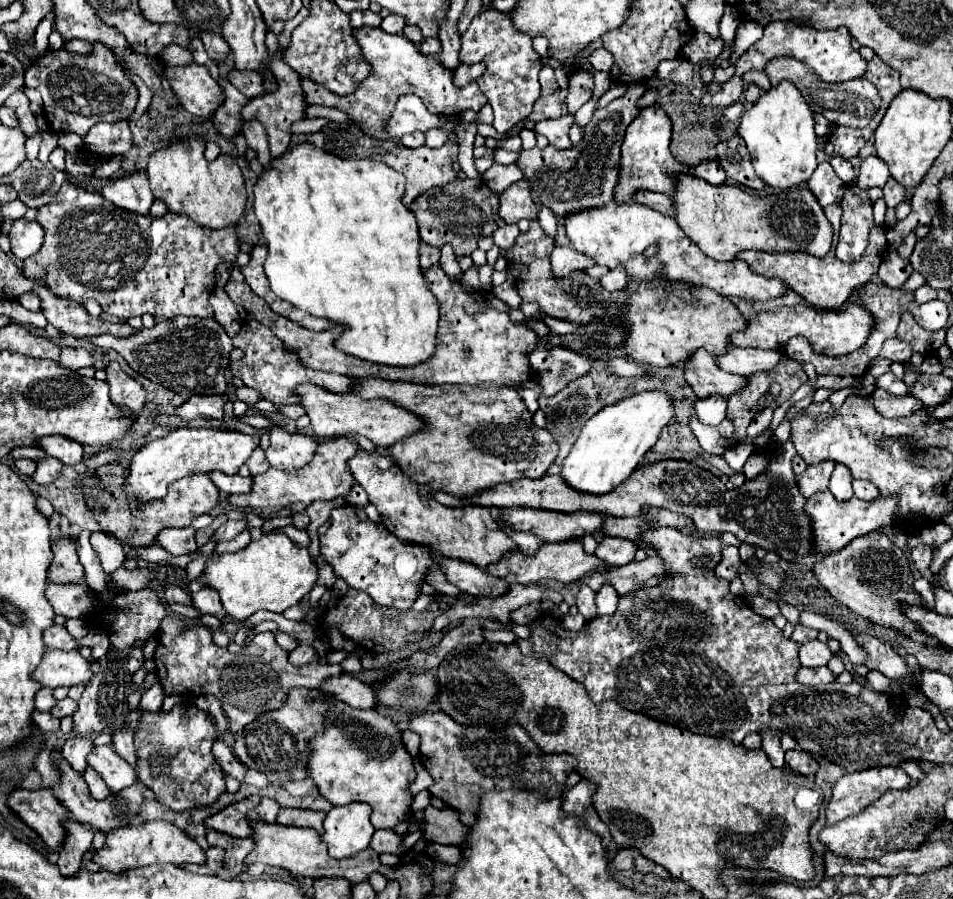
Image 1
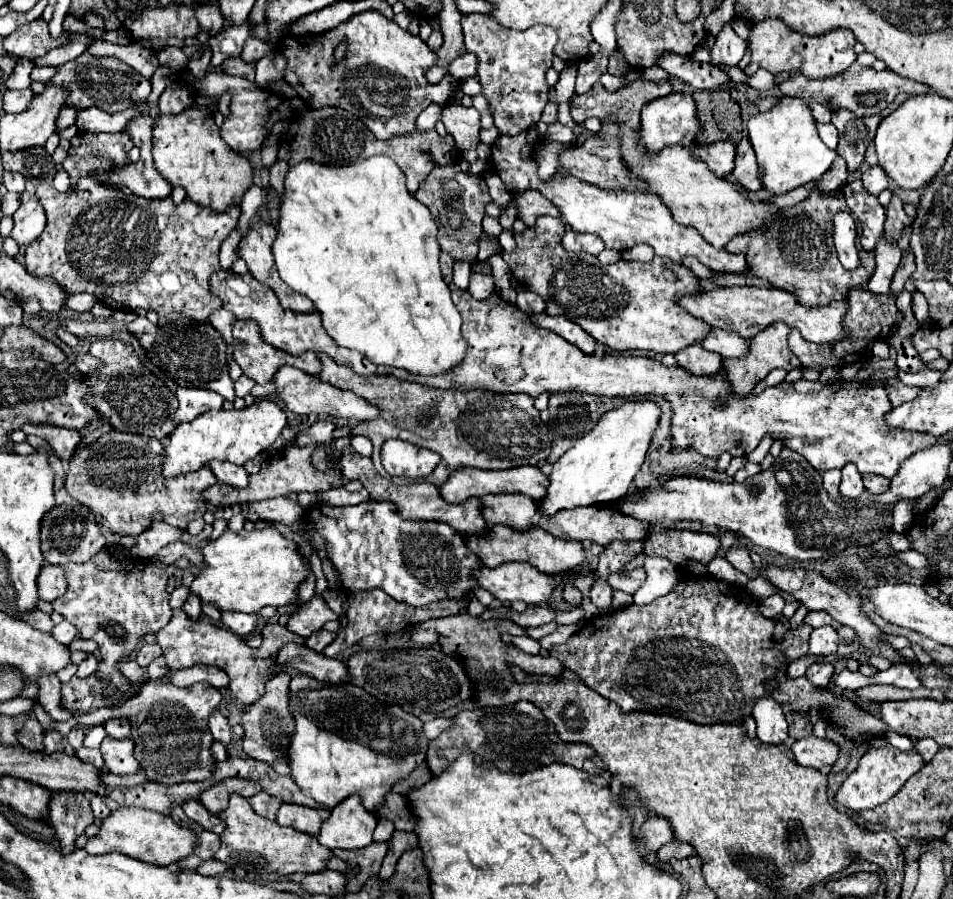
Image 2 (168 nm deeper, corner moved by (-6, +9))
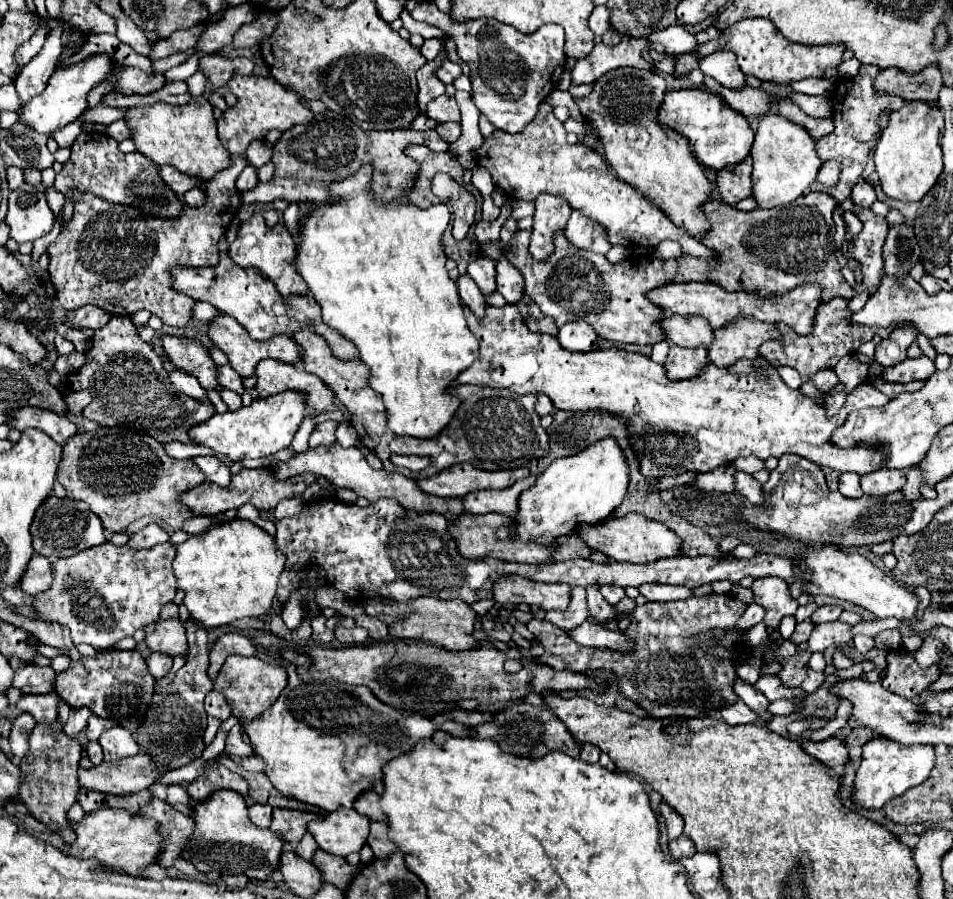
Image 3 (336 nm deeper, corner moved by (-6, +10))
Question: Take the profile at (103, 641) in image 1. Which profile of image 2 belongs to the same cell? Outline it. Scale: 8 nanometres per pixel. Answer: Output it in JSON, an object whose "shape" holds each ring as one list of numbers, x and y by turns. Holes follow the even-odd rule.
{"shape":[[62,621,62,623,58,623,58,625,54,625,52,627,52,631,50,631,50,635,58,641,58,643,62,643,62,645,68,645,70,641,74,641,74,637,76,637,76,627,72,625,72,623,66,623,66,621]]}

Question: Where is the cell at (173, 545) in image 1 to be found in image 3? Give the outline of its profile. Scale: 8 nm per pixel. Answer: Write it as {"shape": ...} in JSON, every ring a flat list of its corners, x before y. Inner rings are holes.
{"shape":[[152,522,152,524,148,524,146,528,138,530,138,532,130,538,128,546,136,548,136,550,144,550,144,548,152,548,152,546,156,546,156,544,162,544,162,542,166,542,166,540,170,540,170,536,168,536,158,524]]}

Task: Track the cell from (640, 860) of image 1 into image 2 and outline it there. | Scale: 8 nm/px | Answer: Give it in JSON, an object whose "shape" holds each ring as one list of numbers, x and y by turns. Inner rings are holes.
{"shape":[[670,841,666,843,660,851,658,851,658,859,662,863,668,863,670,859,686,859,694,855,694,847,690,843,682,843,682,841]]}

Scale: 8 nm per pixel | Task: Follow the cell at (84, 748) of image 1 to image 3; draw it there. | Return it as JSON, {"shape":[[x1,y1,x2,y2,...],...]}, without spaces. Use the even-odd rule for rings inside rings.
{"shape":[[74,708,70,712,70,718,68,718,66,726,64,726,64,734,70,736,70,738,78,736,86,728,86,722,88,722,90,716,92,716,90,710,86,710,86,708]]}

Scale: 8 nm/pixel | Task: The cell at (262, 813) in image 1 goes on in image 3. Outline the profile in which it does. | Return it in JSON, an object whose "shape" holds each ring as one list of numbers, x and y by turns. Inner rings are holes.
{"shape":[[252,804,248,808,250,820,260,826,260,828,268,828,270,826,270,818,272,818,272,806,262,806,262,804]]}

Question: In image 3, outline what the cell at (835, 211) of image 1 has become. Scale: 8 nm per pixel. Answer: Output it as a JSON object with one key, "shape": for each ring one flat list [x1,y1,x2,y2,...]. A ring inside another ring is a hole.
{"shape":[[810,192,790,206,770,210,756,208,750,212,742,212,718,200,706,202,704,212,712,222,712,230,700,242,718,254,718,262,708,274,710,280,726,290,746,290,764,300,780,298,798,284,814,280,822,286,822,302,830,302,834,296,854,298,856,290,842,278,834,254,832,214,836,208,834,198,824,192]]}

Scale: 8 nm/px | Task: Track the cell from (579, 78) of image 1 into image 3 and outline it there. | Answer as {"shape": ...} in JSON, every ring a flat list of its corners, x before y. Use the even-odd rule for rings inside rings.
{"shape":[[624,68,624,74,612,70,606,72,600,80,598,80,598,88,584,98,574,98,574,102,578,104,582,116,590,122,594,122,598,136,600,136,600,144,604,148,604,158,608,160,608,164,612,166,614,174,632,184,636,190,640,190,644,196,648,196,658,208,662,208,670,220,684,228,690,236,694,238,704,238,706,232,710,232,710,222,706,218,706,214,702,214,702,202,708,202,712,198,712,182,706,178,702,164,694,158,688,140,684,136,680,136,678,132,674,132,668,126,662,126,656,118,658,108,664,100,666,94,666,80,662,74,654,72,654,70,638,70,638,68]]}

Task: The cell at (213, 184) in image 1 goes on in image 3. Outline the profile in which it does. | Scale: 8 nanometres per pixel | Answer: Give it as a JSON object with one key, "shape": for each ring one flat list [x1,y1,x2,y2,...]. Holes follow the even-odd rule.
{"shape":[[206,96,192,98,184,106,166,102,132,106,126,110,126,122,130,122,130,128,134,130,132,140,136,144,136,150,148,156,158,166,170,164,182,174,190,174,192,178,208,182,214,174,226,170,226,166,230,166,232,162,228,150,218,142,216,118]]}

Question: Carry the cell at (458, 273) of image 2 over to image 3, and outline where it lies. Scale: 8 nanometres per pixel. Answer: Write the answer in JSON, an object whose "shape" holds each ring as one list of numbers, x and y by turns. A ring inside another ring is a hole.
{"shape":[[462,274,462,276,458,278,456,286,458,286,458,294,460,294,462,302,464,302,468,308,472,308,472,312,474,312,478,318,482,318,482,316,484,316,484,306,486,306,486,302,484,302,484,296,482,296,480,288,476,286,476,282,474,282,468,274]]}

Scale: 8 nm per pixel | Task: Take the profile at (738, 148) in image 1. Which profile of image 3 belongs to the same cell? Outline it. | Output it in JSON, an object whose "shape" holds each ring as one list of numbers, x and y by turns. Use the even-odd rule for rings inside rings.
{"shape":[[746,156,744,162,724,168,718,172,716,188,726,204,734,206,738,200,752,194,752,158]]}

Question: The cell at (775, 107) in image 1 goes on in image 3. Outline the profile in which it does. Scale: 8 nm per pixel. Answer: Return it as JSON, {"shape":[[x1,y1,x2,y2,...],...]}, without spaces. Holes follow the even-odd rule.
{"shape":[[766,114,760,118,750,156,754,160,752,196,756,198,758,208,776,208,794,202,814,182,822,166,816,142,810,132,802,124,778,114]]}

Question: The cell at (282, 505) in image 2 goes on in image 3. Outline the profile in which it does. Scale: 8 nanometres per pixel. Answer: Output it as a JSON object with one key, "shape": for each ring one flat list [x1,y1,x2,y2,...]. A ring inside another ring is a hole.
{"shape":[[286,498,286,500,282,500,282,502,278,502,278,506,274,508,274,518,276,520,282,520,284,516,294,516,294,514,298,514,300,510,302,510,302,500,300,498]]}

